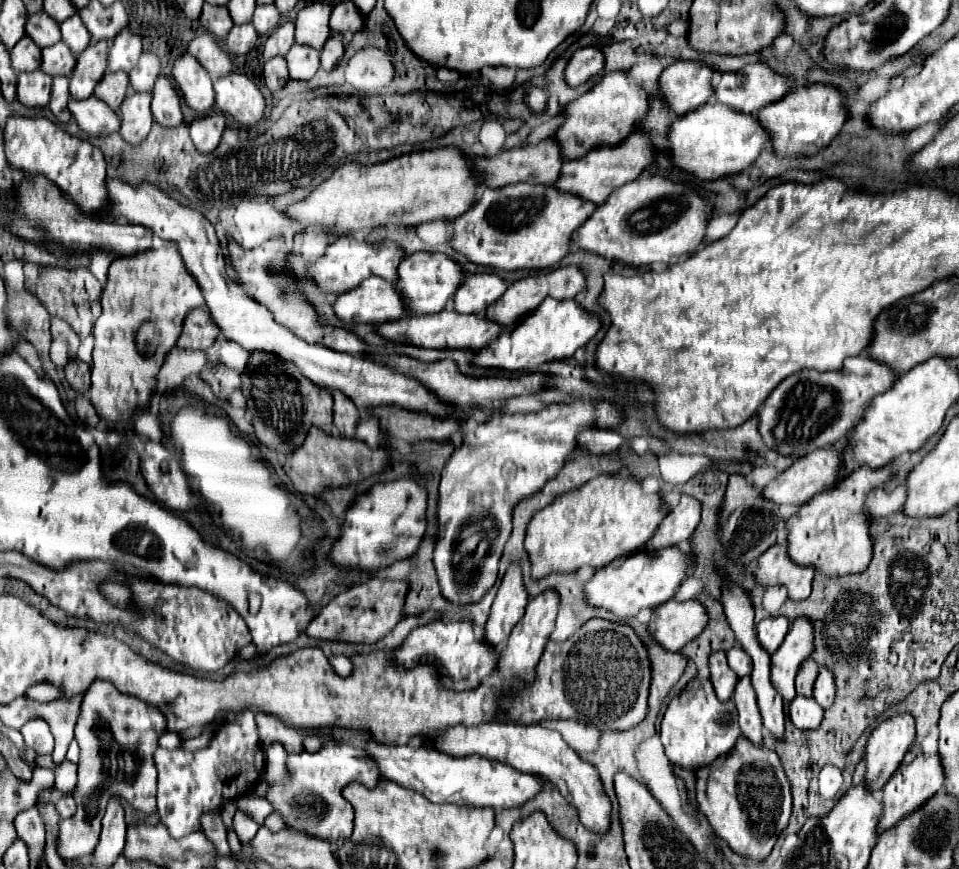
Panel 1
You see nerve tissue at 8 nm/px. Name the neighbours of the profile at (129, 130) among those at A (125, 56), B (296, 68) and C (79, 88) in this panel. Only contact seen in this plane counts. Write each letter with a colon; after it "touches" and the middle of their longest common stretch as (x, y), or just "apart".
A: apart
B: apart
C: apart

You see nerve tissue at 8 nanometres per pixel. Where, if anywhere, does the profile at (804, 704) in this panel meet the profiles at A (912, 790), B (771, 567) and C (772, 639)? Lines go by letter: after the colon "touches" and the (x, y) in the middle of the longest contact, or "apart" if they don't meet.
A: apart
B: apart
C: apart

